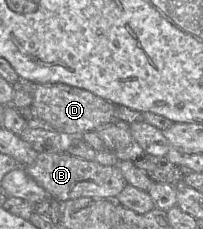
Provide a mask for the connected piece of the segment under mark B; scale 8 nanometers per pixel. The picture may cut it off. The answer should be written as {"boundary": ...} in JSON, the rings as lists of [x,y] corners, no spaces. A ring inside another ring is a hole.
{"boundary":[[[41,152],[32,164],[24,168],[26,173],[47,191],[50,198],[61,203],[81,197],[115,200],[127,185],[116,165],[104,166],[68,153]]]}

